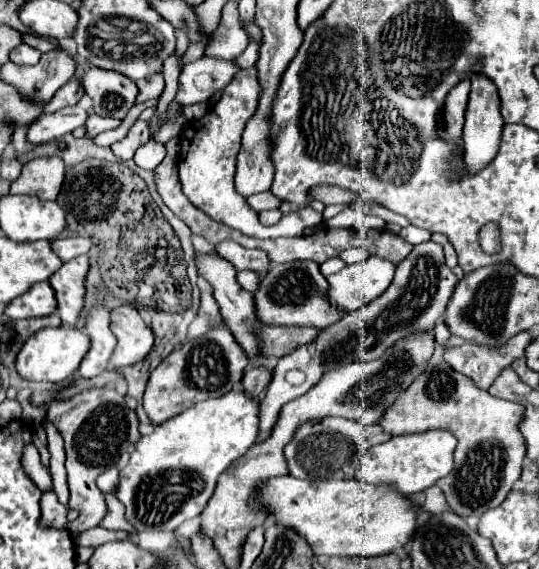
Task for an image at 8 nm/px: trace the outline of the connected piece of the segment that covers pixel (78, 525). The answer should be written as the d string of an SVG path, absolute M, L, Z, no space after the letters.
M87 389L85 393L79 393L77 397L71 397L69 401L53 401L49 411L51 423L59 429L65 451L67 451L67 473L69 473L69 507L79 511L79 517L75 521L69 521L69 531L87 531L91 527L97 527L99 521L107 513L107 505L103 499L103 493L97 489L95 479L117 465L119 457L129 449L129 445L135 445L139 435L139 419L135 411L131 411L125 403L125 397L119 395L115 389Z

